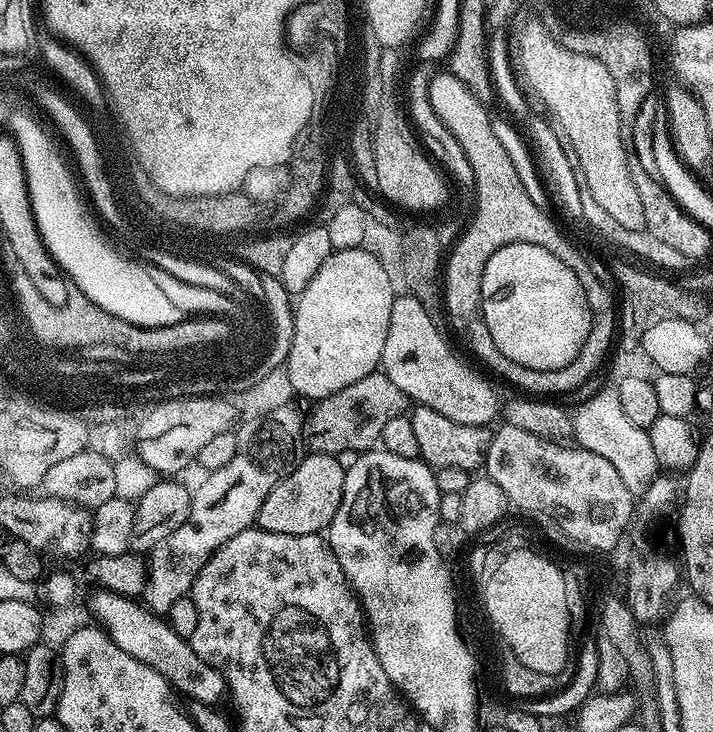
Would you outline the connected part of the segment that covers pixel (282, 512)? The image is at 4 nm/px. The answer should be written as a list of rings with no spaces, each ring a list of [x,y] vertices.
[[[318,454],[305,455],[262,502],[256,524],[274,534],[320,534],[332,523],[334,514],[342,502],[345,470],[337,457]]]

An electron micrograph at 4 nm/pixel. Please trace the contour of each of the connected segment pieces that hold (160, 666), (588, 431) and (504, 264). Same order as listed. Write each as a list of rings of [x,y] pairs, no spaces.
[[[105,591],[92,604],[92,612],[97,616],[99,627],[103,628],[112,641],[126,654],[138,658],[138,662],[149,664],[166,682],[176,689],[181,697],[188,696],[189,701],[197,700],[203,704],[219,705],[226,696],[226,681],[214,666],[202,662],[194,654],[191,643],[176,633],[165,619],[145,610],[135,599],[119,596]]]
[[[605,387],[598,389],[589,400],[582,401],[571,413],[575,432],[574,440],[579,447],[606,458],[606,462],[610,462],[610,466],[618,470],[626,490],[630,490],[633,498],[638,498],[658,475],[654,446],[650,446],[647,428],[634,426],[626,419],[626,414],[618,402],[616,387]]]
[[[507,244],[495,250],[492,264],[488,264],[488,272],[484,272],[484,312],[488,312],[488,328],[492,328],[496,344],[500,344],[512,360],[543,370],[556,368],[556,364],[564,364],[564,360],[573,360],[576,343],[586,340],[592,312],[576,275],[566,274],[566,262],[554,262],[550,255],[546,256],[546,262],[540,262],[540,258],[542,250],[533,244]]]

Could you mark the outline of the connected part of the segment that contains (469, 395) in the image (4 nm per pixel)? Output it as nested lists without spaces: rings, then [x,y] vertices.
[[[407,294],[397,295],[396,301],[390,310],[390,326],[386,332],[386,346],[382,350],[380,363],[382,371],[406,394],[413,405],[421,404],[430,406],[430,410],[438,410],[438,414],[450,418],[454,422],[462,422],[466,426],[485,427],[491,425],[492,419],[499,417],[502,412],[502,400],[496,397],[496,392],[492,389],[492,384],[488,380],[483,380],[474,369],[468,364],[463,364],[456,357],[456,352],[444,341],[444,336],[440,333],[440,328],[435,324],[433,313],[418,302],[418,298]]]

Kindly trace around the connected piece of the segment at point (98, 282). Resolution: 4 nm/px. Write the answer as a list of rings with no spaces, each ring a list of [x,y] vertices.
[[[28,200],[29,209],[32,212],[33,223],[36,224],[37,236],[44,253],[50,254],[54,262],[64,271],[65,277],[72,280],[92,299],[95,304],[103,308],[109,308],[118,314],[126,322],[140,321],[151,325],[165,325],[173,322],[182,322],[182,310],[162,294],[162,290],[155,284],[154,278],[150,278],[148,268],[143,263],[129,258],[127,255],[119,256],[110,245],[104,241],[102,232],[92,232],[93,217],[84,213],[85,205],[82,200]]]

